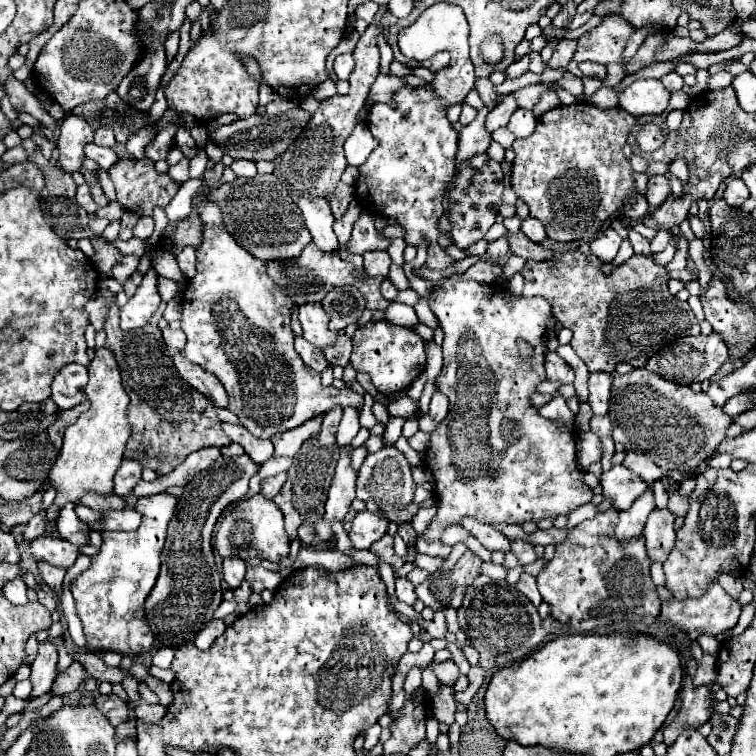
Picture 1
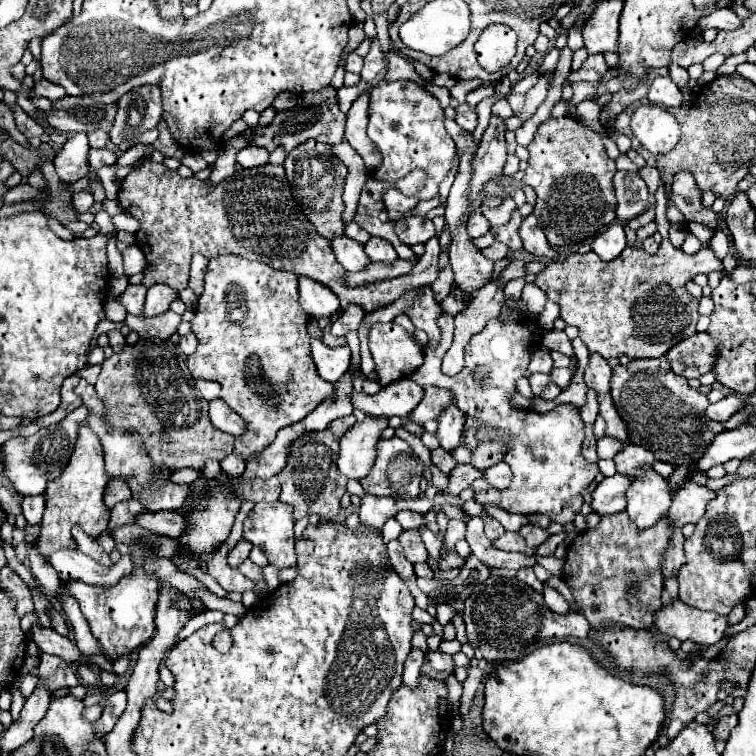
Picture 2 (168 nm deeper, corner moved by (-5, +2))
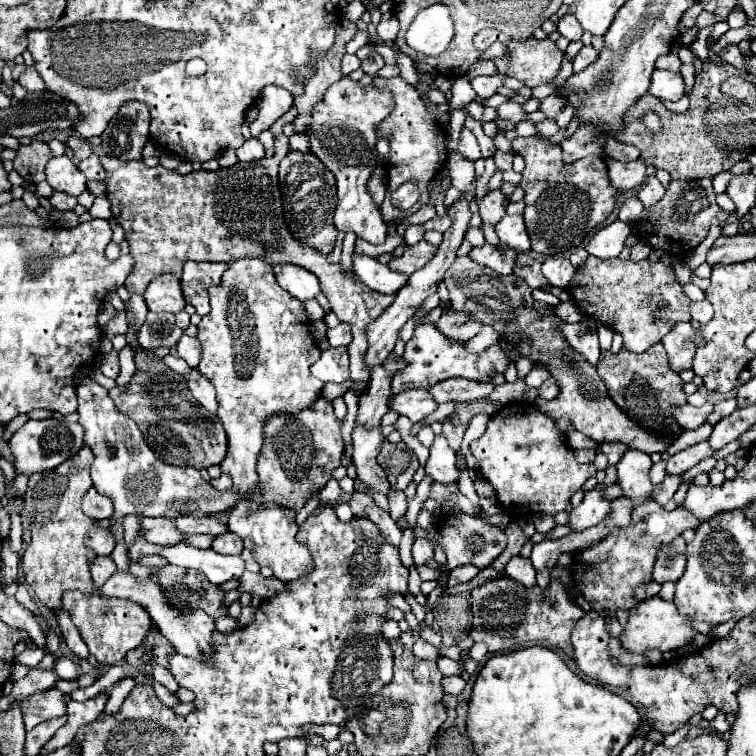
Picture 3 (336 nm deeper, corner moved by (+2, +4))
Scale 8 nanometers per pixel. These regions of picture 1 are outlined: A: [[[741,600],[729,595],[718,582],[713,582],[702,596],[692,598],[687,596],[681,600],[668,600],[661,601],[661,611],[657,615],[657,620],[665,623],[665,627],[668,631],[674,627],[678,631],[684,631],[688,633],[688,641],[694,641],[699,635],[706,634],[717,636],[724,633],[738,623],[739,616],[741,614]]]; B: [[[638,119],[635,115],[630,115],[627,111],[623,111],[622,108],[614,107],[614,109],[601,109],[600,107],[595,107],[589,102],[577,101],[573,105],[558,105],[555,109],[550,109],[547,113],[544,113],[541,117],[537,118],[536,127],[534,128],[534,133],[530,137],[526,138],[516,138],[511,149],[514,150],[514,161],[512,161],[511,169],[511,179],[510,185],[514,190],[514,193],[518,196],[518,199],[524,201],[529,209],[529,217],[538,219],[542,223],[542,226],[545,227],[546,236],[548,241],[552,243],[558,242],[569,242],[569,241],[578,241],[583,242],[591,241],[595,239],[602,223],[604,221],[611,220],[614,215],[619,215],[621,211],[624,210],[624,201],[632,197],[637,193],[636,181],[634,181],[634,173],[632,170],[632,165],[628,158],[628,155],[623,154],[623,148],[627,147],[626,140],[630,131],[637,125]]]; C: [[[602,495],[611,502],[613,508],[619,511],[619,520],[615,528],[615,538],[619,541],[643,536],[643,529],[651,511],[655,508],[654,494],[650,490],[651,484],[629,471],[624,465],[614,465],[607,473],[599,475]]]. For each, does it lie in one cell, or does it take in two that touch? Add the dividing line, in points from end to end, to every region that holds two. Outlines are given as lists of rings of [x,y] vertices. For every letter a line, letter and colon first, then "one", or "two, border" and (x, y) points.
A: one
B: one
C: two, border (649, 489), (627, 509), (619, 512)

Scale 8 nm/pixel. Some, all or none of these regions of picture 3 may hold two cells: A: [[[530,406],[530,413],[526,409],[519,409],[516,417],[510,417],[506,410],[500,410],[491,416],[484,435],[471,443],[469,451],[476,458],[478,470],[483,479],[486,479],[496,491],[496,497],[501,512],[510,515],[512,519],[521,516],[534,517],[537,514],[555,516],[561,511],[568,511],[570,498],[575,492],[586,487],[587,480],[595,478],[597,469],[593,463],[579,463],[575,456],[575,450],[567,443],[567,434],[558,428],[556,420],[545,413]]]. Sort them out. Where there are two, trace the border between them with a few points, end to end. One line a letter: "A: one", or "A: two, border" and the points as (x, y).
A: one

